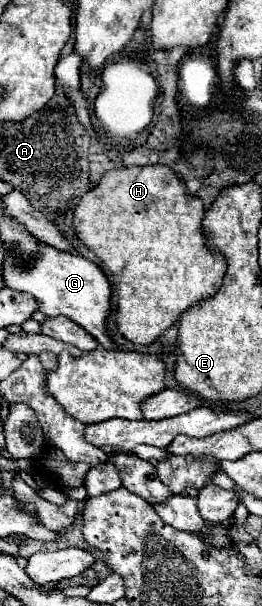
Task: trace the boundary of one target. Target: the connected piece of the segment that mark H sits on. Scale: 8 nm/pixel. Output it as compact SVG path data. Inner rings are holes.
M156 164L140 170L114 168L106 172L100 184L88 190L74 208L72 222L78 240L102 260L110 282L116 288L118 304L114 324L120 334L136 346L152 344L178 322L180 314L214 296L226 272L224 258L206 248L202 234L204 206L200 198L186 196L184 192L186 188L182 180L168 166Z

